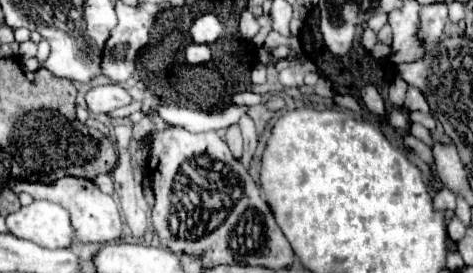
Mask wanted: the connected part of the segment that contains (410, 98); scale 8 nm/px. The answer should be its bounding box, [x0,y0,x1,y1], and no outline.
[405,87,429,113]

